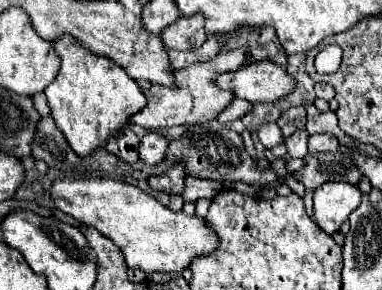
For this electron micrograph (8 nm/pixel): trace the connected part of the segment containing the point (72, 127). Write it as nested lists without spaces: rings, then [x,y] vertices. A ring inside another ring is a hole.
[[[69,34],[55,42],[55,52],[61,58],[61,70],[45,88],[47,102],[55,126],[59,126],[71,150],[85,158],[95,150],[105,148],[109,138],[119,136],[129,126],[129,118],[145,106],[145,94],[119,64],[93,54]]]

